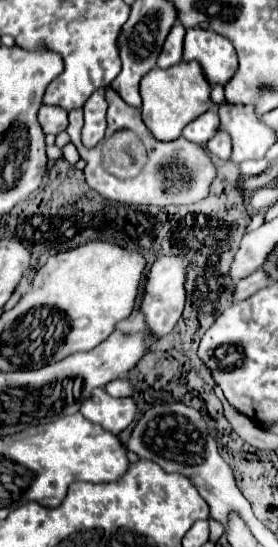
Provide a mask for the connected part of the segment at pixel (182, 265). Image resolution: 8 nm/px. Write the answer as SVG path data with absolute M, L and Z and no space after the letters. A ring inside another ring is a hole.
M160 256L148 274L142 314L146 316L146 324L154 332L156 338L172 332L176 322L182 316L182 310L186 304L186 272L188 272L188 266L190 266L190 262L186 260L186 256Z

